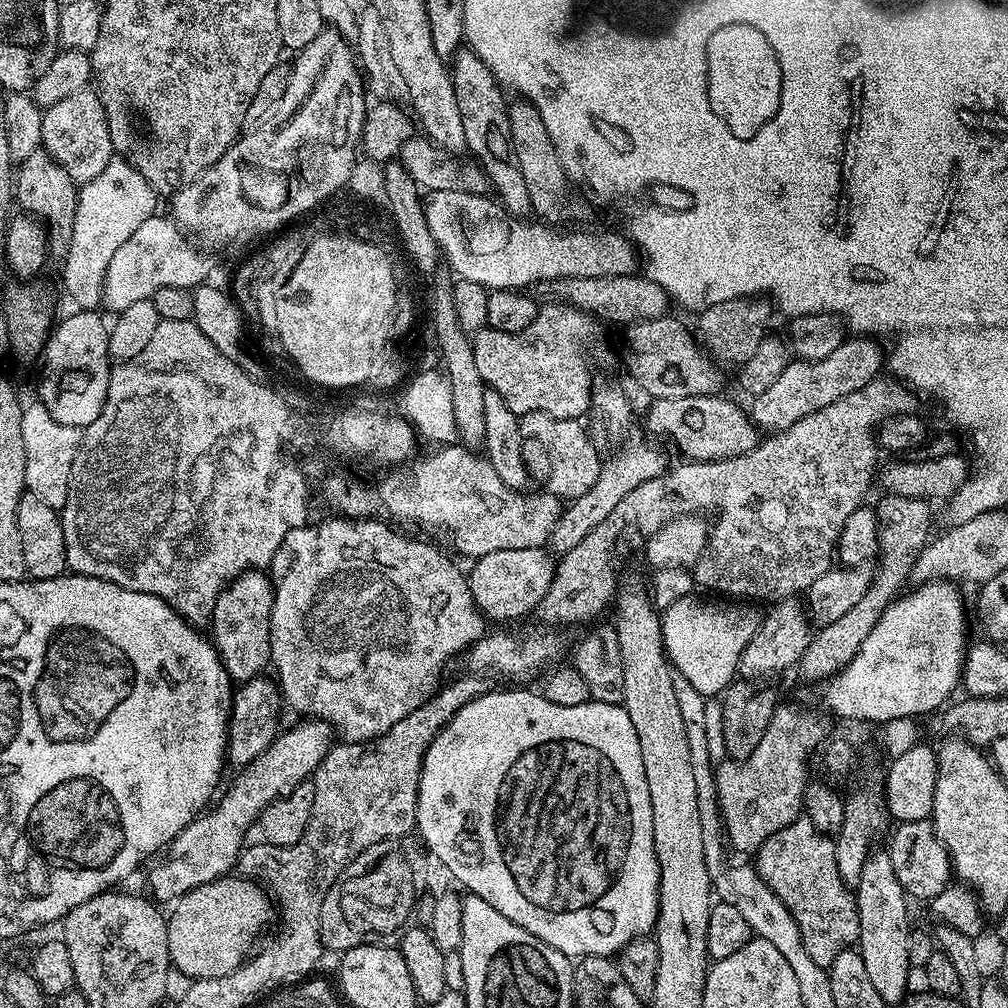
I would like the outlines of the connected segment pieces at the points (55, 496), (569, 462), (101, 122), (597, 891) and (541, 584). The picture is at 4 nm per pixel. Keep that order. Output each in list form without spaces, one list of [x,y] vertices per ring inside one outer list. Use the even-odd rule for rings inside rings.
[[[39,402],[25,403],[22,414],[22,446],[26,446],[26,478],[24,486],[46,506],[57,510],[66,506],[66,494],[70,490],[70,466],[74,466],[74,454],[80,445],[81,429],[66,426],[58,418],[50,418],[50,410]]]
[[[531,412],[520,417],[520,432],[525,441],[541,444],[548,455],[548,484],[547,491],[560,497],[561,501],[571,502],[577,500],[582,494],[598,482],[598,474],[602,467],[602,459],[596,453],[588,432],[583,428],[580,420],[567,420],[554,418],[550,414]]]
[[[85,88],[56,102],[43,111],[42,118],[43,149],[67,170],[76,183],[90,184],[114,158],[109,127],[106,126],[105,108],[95,89]]]
[[[520,688],[514,689],[513,692],[495,692],[495,690],[489,690],[484,695],[474,698],[470,702],[466,702],[466,706],[462,706],[462,710],[458,710],[458,714],[454,714],[454,718],[450,723],[436,735],[434,742],[426,750],[426,754],[424,755],[424,765],[420,771],[420,785],[418,786],[415,831],[417,833],[420,832],[421,837],[419,836],[419,839],[422,841],[423,847],[431,855],[433,852],[448,867],[449,874],[458,883],[465,884],[468,887],[467,891],[471,895],[490,902],[490,906],[494,906],[494,910],[498,910],[498,914],[510,918],[510,922],[522,926],[522,930],[534,934],[534,938],[538,938],[542,942],[554,946],[554,950],[558,950],[564,956],[569,958],[583,958],[586,956],[615,957],[620,949],[627,946],[630,941],[637,940],[640,936],[648,936],[655,929],[658,906],[662,902],[662,873],[658,870],[658,858],[656,857],[656,831],[654,830],[652,815],[650,814],[646,770],[640,768],[640,743],[638,742],[638,734],[634,734],[632,719],[626,715],[620,704],[589,702],[582,706],[554,706],[554,702],[550,702],[539,691],[523,692]]]
[[[544,548],[526,550],[494,550],[479,557],[467,573],[468,589],[477,608],[489,621],[520,620],[524,615],[535,613],[546,590],[550,590],[552,578],[556,575],[553,557]]]

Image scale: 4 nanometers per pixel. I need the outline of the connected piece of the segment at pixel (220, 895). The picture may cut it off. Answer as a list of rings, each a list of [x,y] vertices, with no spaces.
[[[239,874],[220,876],[214,882],[192,888],[171,908],[172,913],[166,916],[168,953],[172,968],[188,976],[189,981],[222,978],[240,967],[253,951],[256,935],[274,920],[272,897],[256,881]]]

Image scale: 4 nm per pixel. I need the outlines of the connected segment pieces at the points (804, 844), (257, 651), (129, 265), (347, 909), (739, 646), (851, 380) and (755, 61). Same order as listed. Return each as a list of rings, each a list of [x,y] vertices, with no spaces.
[[[798,818],[790,822],[778,834],[766,838],[766,842],[755,853],[754,867],[756,873],[764,879],[766,886],[782,898],[782,902],[790,910],[794,922],[798,922],[798,930],[802,934],[802,942],[806,942],[806,950],[818,966],[829,969],[838,958],[838,954],[851,949],[860,938],[860,919],[856,909],[856,897],[853,889],[842,882],[836,865],[836,845],[831,835],[820,832],[807,818]]]
[[[249,570],[236,579],[230,581],[227,588],[220,591],[218,602],[212,611],[210,621],[210,639],[216,645],[216,652],[220,655],[220,661],[228,676],[233,682],[252,680],[255,676],[261,675],[269,667],[272,659],[270,650],[270,614],[274,606],[274,594],[272,593],[271,579],[263,571]]]
[[[157,214],[146,218],[146,222],[142,222],[142,226],[138,226],[138,230],[134,230],[134,234],[130,234],[118,250],[114,250],[114,258],[110,258],[106,266],[102,297],[103,307],[108,307],[112,314],[126,310],[126,306],[134,306],[134,302],[151,300],[154,293],[162,290],[162,286],[192,290],[211,277],[208,276],[212,272],[209,253],[197,247],[175,220],[164,216]]]
[[[397,838],[395,840],[383,840],[358,854],[346,866],[346,870],[340,875],[344,884],[340,884],[340,892],[333,892],[332,896],[326,894],[322,902],[322,914],[320,915],[320,942],[325,949],[329,948],[332,954],[340,954],[340,940],[336,940],[336,908],[340,908],[340,920],[348,920],[355,929],[354,934],[362,938],[363,943],[375,944],[377,941],[391,941],[391,936],[404,932],[406,925],[413,919],[418,907],[416,899],[424,888],[424,879],[428,876],[428,864],[424,861],[426,852],[415,839]]]
[[[689,594],[675,600],[663,611],[664,649],[675,671],[690,682],[705,698],[712,698],[723,691],[737,677],[737,664],[746,643],[757,632],[762,619],[754,606],[736,602],[710,602]]]
[[[860,334],[845,339],[844,344],[834,350],[834,354],[826,354],[826,358],[821,360],[793,359],[769,389],[751,401],[751,421],[757,429],[765,428],[765,433],[768,434],[785,432],[787,428],[794,426],[794,422],[806,418],[806,414],[814,414],[822,410],[822,406],[830,406],[830,402],[838,402],[838,398],[846,398],[846,394],[862,390],[881,375],[886,364],[885,349],[880,349],[876,344],[879,343],[875,339]]]
[[[738,23],[712,26],[708,32],[708,40],[700,56],[706,73],[706,103],[708,112],[715,116],[728,135],[749,140],[756,134],[764,133],[777,117],[782,94],[782,66],[778,66],[778,56],[774,54],[771,42],[768,35],[747,32]]]

